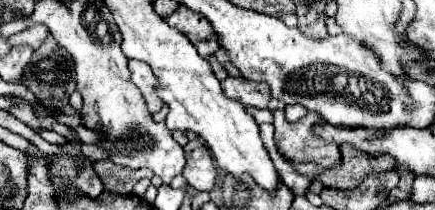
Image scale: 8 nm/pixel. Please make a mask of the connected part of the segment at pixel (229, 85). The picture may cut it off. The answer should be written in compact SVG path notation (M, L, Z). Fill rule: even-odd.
M226 77L222 81L222 89L228 97L238 99L240 103L244 103L246 107L258 107L258 109L266 109L268 101L272 99L270 95L270 87L266 87L266 83L254 83L254 81L246 81L242 77Z

